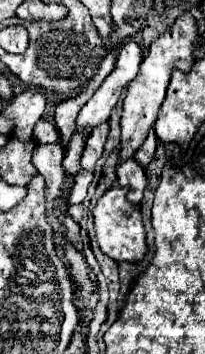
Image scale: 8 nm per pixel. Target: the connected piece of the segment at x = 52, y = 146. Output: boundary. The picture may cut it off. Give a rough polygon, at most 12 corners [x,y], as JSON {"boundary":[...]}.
{"boundary":[[58,143],[34,145],[34,167],[46,179],[48,223],[52,197],[64,181],[64,149]]}

